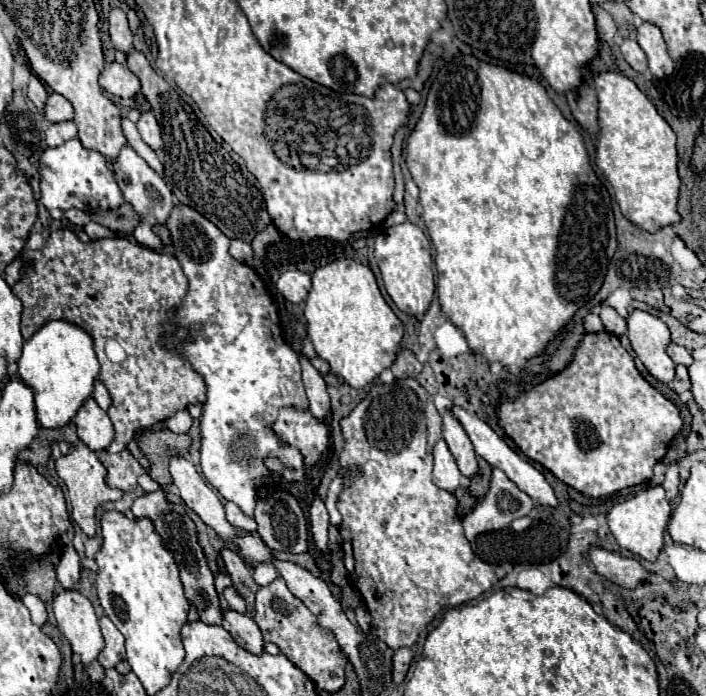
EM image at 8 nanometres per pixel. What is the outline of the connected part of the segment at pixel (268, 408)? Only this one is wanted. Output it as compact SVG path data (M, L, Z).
M176 205L166 227L172 231L176 259L182 263L182 269L190 285L174 317L178 323L188 327L192 335L192 339L182 343L182 353L188 357L192 367L204 377L208 389L200 421L202 473L226 501L232 501L242 509L244 515L252 517L254 505L260 499L262 489L272 487L278 481L278 475L270 473L262 463L266 455L276 455L292 469L304 467L302 455L294 447L280 445L270 431L270 423L276 421L280 407L294 405L298 409L306 409L308 405L300 375L298 353L292 351L292 347L284 337L278 317L278 307L272 301L270 291L266 289L266 285L252 267L236 261L228 253L228 237L214 223L210 223L204 215L186 205Z

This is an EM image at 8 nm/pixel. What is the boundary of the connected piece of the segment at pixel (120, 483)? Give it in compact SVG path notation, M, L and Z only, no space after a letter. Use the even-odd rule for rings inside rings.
M100 451L98 459L108 469L108 477L106 477L108 485L122 491L132 491L136 487L136 479L142 473L142 465L128 451L116 455L108 451Z

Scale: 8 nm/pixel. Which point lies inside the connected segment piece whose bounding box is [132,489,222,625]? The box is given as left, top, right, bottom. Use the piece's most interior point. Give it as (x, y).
(172, 522)

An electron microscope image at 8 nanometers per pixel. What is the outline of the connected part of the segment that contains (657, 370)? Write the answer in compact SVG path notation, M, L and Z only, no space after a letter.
M632 311L628 317L626 335L648 373L662 383L670 383L674 379L676 365L666 355L666 347L670 343L670 331L666 323L646 311Z

